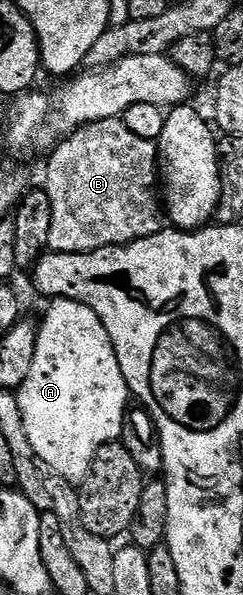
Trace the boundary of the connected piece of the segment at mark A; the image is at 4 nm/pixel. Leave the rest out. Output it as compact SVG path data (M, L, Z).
M54 299L51 304L46 316L38 323L36 358L32 361L32 370L28 372L28 381L24 381L24 385L18 388L16 394L20 405L20 417L24 417L24 433L28 433L28 442L32 444L32 449L36 449L36 457L40 457L40 461L45 461L53 471L60 473L60 477L64 477L72 484L80 485L88 477L90 463L96 457L98 450L106 443L116 443L121 440L124 417L132 396L124 381L124 373L120 373L120 361L116 361L116 349L108 337L108 329L104 329L100 317L96 317L96 313L92 313L88 305L78 303L75 299Z

